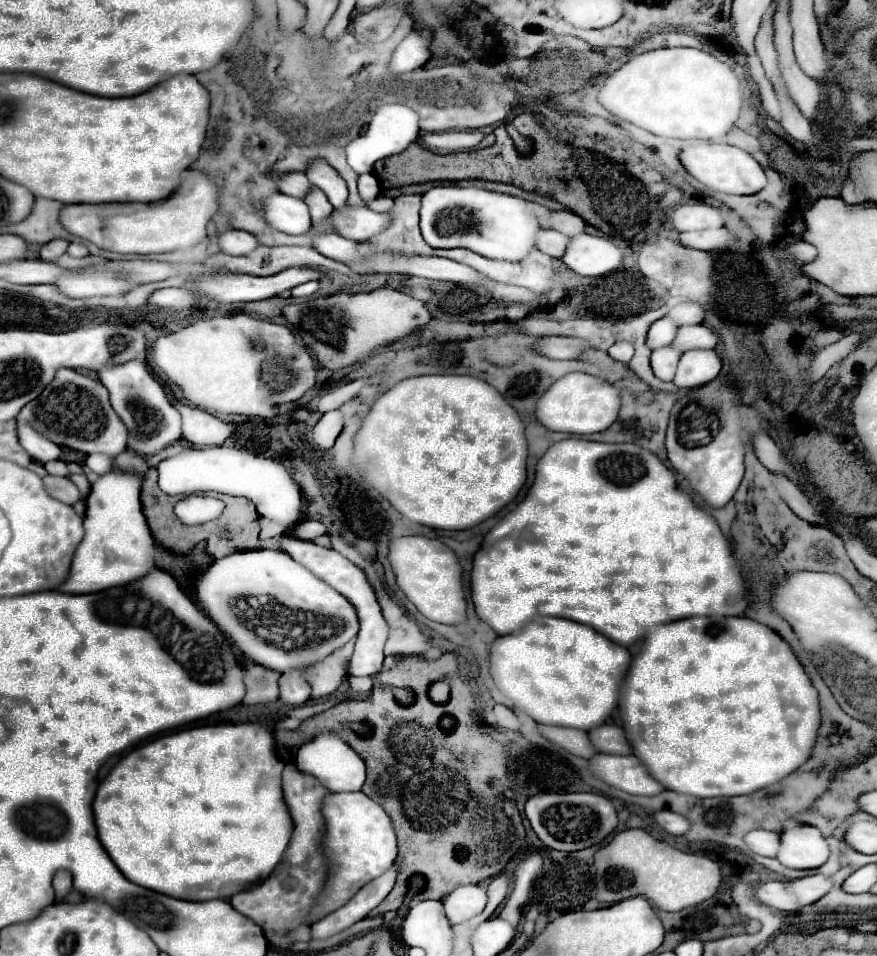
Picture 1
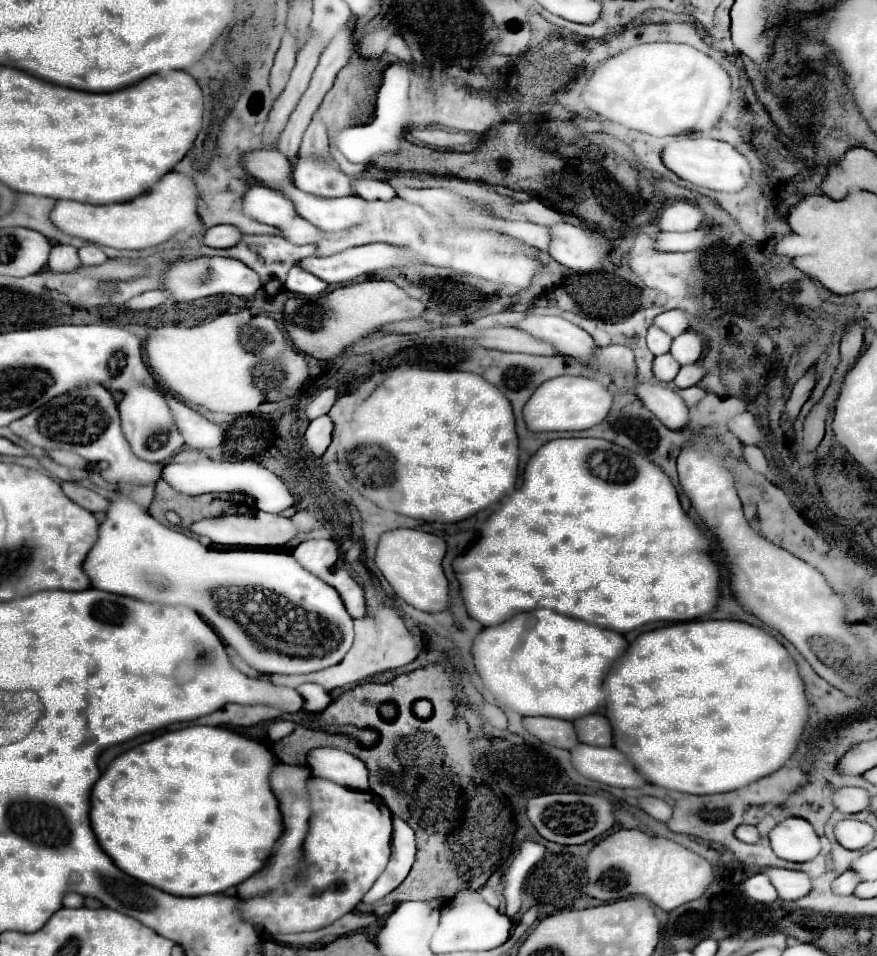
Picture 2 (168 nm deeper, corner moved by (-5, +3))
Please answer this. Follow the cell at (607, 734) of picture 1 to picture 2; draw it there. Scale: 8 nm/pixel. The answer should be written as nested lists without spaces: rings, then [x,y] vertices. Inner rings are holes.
[[[594,713],[590,717],[580,717],[578,721],[574,721],[574,729],[576,729],[576,735],[578,735],[580,743],[600,745],[600,747],[612,745],[610,723],[600,713]]]

